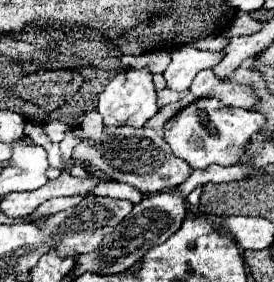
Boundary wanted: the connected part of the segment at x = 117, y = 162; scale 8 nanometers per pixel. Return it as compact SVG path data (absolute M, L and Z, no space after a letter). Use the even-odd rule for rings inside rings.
M96 111L84 115L82 129L92 139L92 143L76 145L72 159L78 159L91 167L106 171L112 179L116 179L120 183L128 183L128 185L140 189L142 193L158 193L164 189L176 189L192 173L192 167L186 165L186 161L178 159L172 153L172 149L168 147L168 143L164 141L164 137L154 129L122 127L122 129L114 129L114 135L110 135L110 133L104 135L102 133L102 129L104 129L102 115Z

